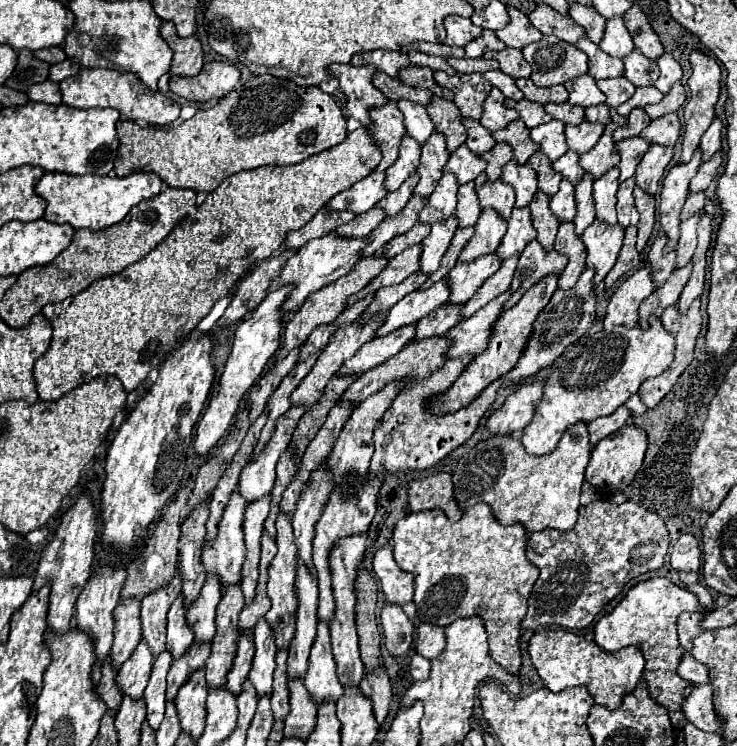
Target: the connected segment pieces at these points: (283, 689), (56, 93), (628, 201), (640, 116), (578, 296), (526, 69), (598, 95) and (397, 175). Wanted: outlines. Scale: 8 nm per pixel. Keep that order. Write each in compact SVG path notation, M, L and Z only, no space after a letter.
M287 651L277 653L277 669L273 679L273 693L271 693L271 707L275 719L283 721L289 715L289 689L287 689Z
M43 81L43 83L31 85L27 95L31 101L61 105L61 91L59 91L59 83L55 83L55 81Z
M627 179L619 185L617 191L617 217L619 217L619 225L625 229L631 225L631 213L635 209L633 203L633 189L635 189L635 179Z
M633 109L627 119L629 119L629 121L627 121L625 127L615 129L615 133L613 133L613 139L615 139L615 141L629 139L629 137L637 137L637 135L649 125L649 121L651 121L651 119L645 115L643 109Z
M585 269L579 277L579 281L575 283L575 287L567 289L567 291L555 291L551 301L547 303L547 307L539 313L535 325L533 325L533 333L531 339L527 341L517 367L511 369L507 375L503 375L503 381L513 381L513 379L521 379L521 377L531 377L537 375L541 369L553 365L555 359L559 359L561 353L565 353L571 345L575 345L593 325L595 319L595 293L591 289L591 279L593 279L595 271L593 269Z
M507 47L507 49L497 51L497 53L487 53L485 57L487 57L487 59L499 61L501 71L507 73L507 75L511 75L513 79L519 79L519 77L531 77L531 65L523 59L521 49Z
M581 75L577 81L569 81L565 87L569 91L571 105L591 107L591 105L605 103L605 95L599 91L599 87L595 85L595 79L591 75Z
M405 135L403 141L401 141L397 161L385 171L387 173L385 189L395 191L409 175L413 175L417 171L417 167L419 167L419 157L421 157L419 143L415 143L415 139L411 139L409 135Z

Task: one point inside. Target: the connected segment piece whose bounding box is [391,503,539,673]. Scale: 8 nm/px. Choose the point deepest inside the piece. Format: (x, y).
(475, 566)

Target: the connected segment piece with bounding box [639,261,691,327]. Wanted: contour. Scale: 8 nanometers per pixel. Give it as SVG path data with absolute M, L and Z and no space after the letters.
M689 261L685 267L675 269L673 275L667 279L667 283L665 283L663 287L655 289L655 291L641 303L641 307L639 307L639 325L641 325L641 327L649 327L649 315L655 313L655 315L659 317L665 307L677 303L677 299L679 299L683 287L685 287L689 275L691 275L691 261Z

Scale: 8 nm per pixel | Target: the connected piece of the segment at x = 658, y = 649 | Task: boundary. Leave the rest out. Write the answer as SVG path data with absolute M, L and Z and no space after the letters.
M651 577L647 581L639 581L637 585L633 585L627 595L613 607L611 613L603 615L597 625L595 625L595 643L599 647L603 647L603 651L617 651L617 649L623 649L623 647L629 647L629 645L635 645L643 651L643 657L645 657L645 679L647 679L647 685L649 685L649 693L653 699L657 699L657 703L661 703L663 707L667 707L669 711L679 711L683 707L683 699L687 699L687 695L691 695L691 689L693 689L693 683L687 683L679 673L677 673L677 667L681 663L681 657L683 657L683 649L677 641L677 629L675 629L675 623L677 623L677 617L685 611L691 611L691 613L699 613L701 611L701 605L697 601L697 595L687 591L685 587L679 587L675 585L671 579L667 577Z

